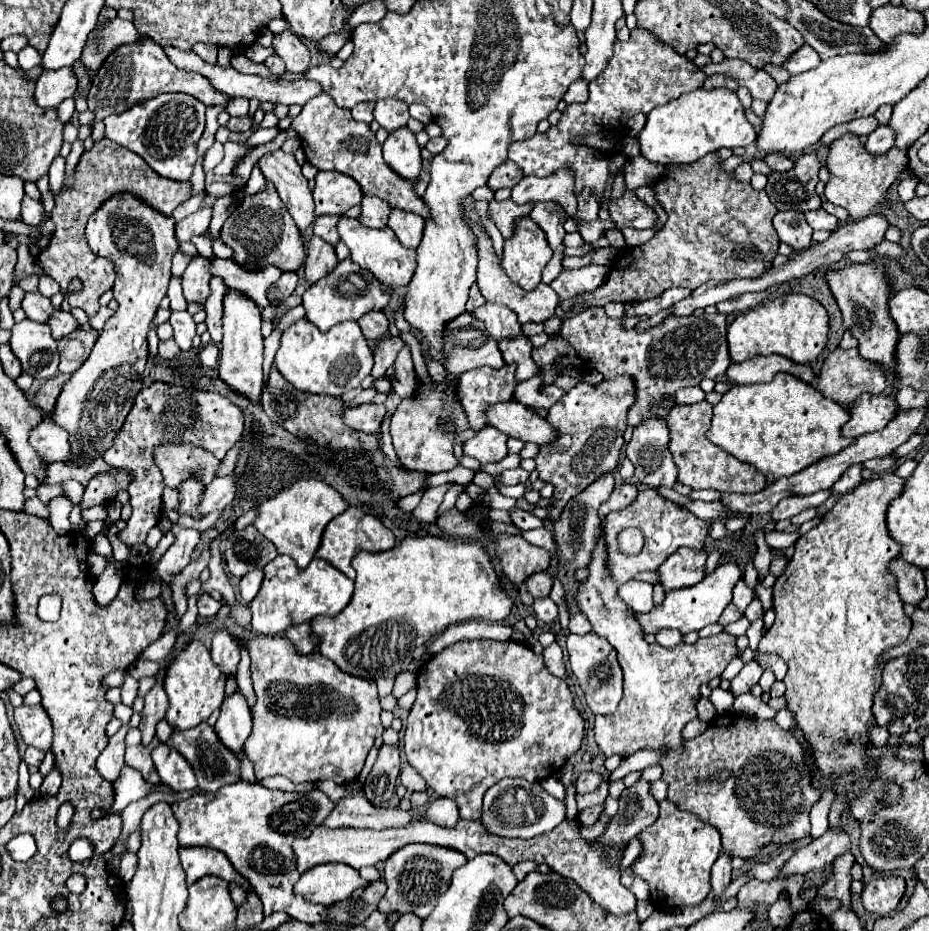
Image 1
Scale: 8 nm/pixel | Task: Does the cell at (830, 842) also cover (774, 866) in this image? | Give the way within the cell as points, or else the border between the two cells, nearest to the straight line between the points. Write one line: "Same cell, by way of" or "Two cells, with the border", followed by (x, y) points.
Two cells, with the border (778, 877), (779, 872), (795, 852), (803, 847), (807, 847), (813, 840)

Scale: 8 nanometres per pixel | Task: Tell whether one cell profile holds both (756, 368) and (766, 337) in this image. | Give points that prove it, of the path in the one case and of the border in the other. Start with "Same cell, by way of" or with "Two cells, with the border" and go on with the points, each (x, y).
Two cells, with the border (732, 363), (743, 363), (743, 361), (754, 359), (759, 355), (777, 354), (797, 363), (809, 364)

